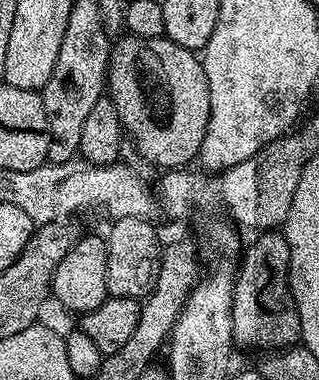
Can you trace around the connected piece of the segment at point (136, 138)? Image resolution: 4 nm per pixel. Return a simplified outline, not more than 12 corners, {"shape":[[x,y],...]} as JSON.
{"shape":[[123,34],[105,88],[149,163],[198,157],[209,82],[192,49]]}

